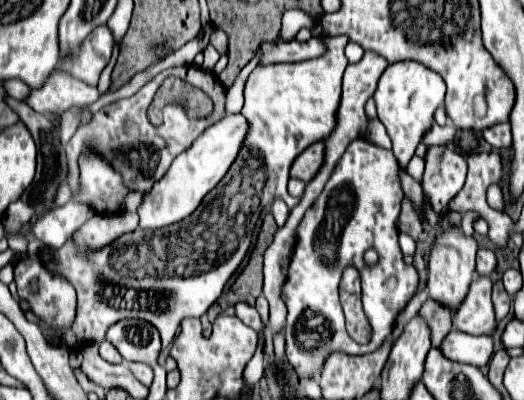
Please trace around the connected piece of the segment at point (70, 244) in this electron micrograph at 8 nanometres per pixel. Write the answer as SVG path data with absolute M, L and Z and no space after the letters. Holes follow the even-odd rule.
M325 37L323 43L323 57L315 57L303 63L265 65L254 69L249 75L244 87L244 105L241 109L241 114L247 117L251 125L247 145L243 145L237 161L227 171L227 177L223 177L223 181L203 199L203 203L191 217L161 229L135 229L101 249L81 249L73 241L73 237L69 237L63 247L51 249L51 259L45 261L47 271L61 275L77 291L77 313L71 325L71 331L77 337L77 347L83 347L85 343L101 343L111 325L129 317L143 319L155 325L161 333L163 347L169 347L177 335L181 319L201 317L217 301L227 279L235 273L251 245L251 233L261 211L269 207L275 197L281 197L289 207L295 207L299 203L299 199L287 193L289 169L309 145L327 139L333 133L337 125L337 109L341 103L341 77L347 67L347 57L343 49L349 39ZM127 253L135 253L131 257L131 271L127 267Z

